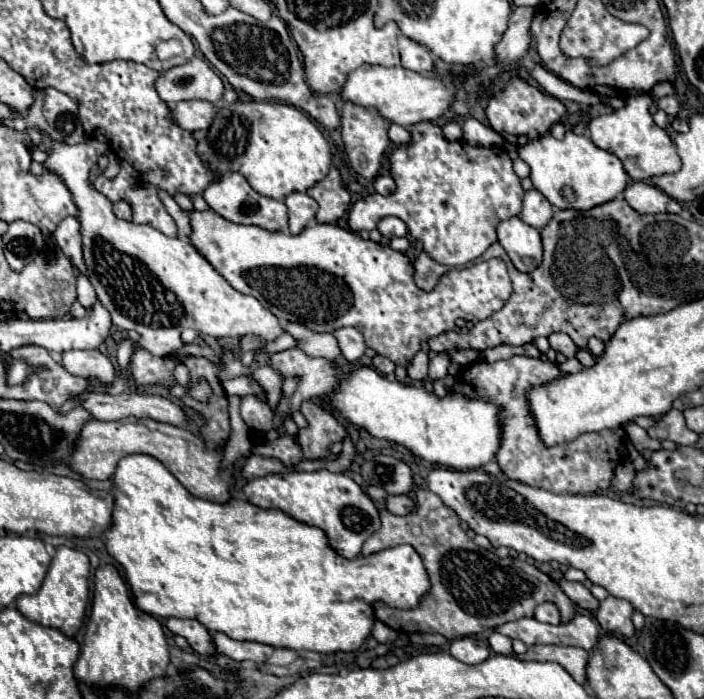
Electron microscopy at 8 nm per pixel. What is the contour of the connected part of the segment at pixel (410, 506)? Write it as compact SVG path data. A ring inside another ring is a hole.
M390 495L386 507L394 515L408 515L414 511L414 501L410 501L408 495Z

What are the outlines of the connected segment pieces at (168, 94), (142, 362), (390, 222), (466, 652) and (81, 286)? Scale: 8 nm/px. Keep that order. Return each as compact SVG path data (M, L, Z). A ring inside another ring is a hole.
M194 57L188 63L162 73L156 81L156 91L168 105L176 105L178 101L188 99L204 99L216 103L222 99L224 85L206 59Z
M138 347L130 361L130 373L138 385L170 385L174 383L174 367L180 361L174 357L154 357L146 349Z
M384 217L376 227L384 237L404 237L408 233L408 227L398 217Z
M464 637L464 639L452 641L450 655L456 657L458 661L466 663L466 665L476 665L476 663L482 663L482 661L490 655L490 649L488 649L488 645L482 643L480 639Z
M78 275L76 279L76 289L78 289L78 301L90 309L94 303L96 303L96 291L94 287L90 285L90 281L84 277L84 275Z

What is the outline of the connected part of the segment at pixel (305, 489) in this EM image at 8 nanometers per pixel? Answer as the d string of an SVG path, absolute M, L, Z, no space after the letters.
M320 469L314 473L294 471L282 475L266 475L248 481L244 493L248 501L260 509L280 509L300 523L320 527L328 537L328 545L346 559L356 559L364 541L380 529L376 505L364 493L364 489L344 473L330 473Z

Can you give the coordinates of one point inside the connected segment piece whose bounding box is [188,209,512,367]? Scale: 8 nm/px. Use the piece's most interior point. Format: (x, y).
(325, 278)

